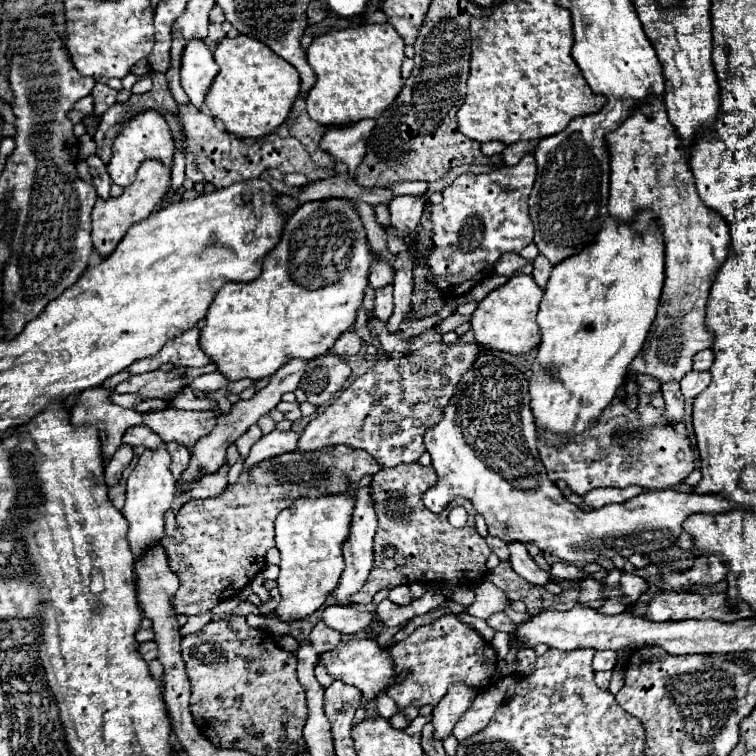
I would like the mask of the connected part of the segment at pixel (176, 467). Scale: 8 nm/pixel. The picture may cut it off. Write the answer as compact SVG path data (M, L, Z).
M168 442L168 452L172 456L172 474L174 478L178 478L186 468L188 468L188 462L190 462L190 450L182 444L176 444L176 442Z

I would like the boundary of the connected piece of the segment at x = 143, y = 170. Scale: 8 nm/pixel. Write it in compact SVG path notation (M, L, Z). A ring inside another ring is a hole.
M146 160L140 166L134 184L130 184L120 198L108 198L108 200L98 198L96 200L94 210L92 210L92 242L100 258L110 256L110 252L118 246L118 242L124 238L126 230L132 224L142 222L146 216L158 210L158 204L168 192L168 186L170 186L170 168L164 168L164 164L160 164L158 160Z

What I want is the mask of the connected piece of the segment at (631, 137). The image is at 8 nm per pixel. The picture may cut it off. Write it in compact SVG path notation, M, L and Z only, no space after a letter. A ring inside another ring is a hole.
M648 96L640 100L634 112L620 124L620 128L606 136L606 144L610 152L610 202L608 202L610 216L620 220L630 220L640 210L652 210L660 220L660 228L666 240L666 282L664 282L662 302L658 306L656 320L650 328L650 334L648 334L650 338L646 340L644 348L634 358L634 362L630 364L630 370L636 374L654 376L662 384L670 380L682 380L682 376L692 370L694 354L710 348L714 342L712 334L706 330L704 316L706 316L706 300L708 300L710 284L714 282L714 276L728 254L728 244L730 244L728 224L718 212L710 210L700 200L694 174L690 170L690 162L684 156L680 138L668 120L662 98Z

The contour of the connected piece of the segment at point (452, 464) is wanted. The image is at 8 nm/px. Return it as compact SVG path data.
M484 350L478 360L476 360L476 366L472 366L466 374L464 374L464 380L460 380L460 392L456 392L456 396L452 398L452 404L444 410L444 420L440 420L440 424L436 424L436 428L428 430L426 432L426 452L430 454L432 458L432 468L436 470L438 474L438 482L428 488L428 492L424 492L422 500L424 500L424 506L430 510L430 512L442 512L454 498L466 498L474 504L476 512L480 512L486 520L486 526L488 526L488 534L490 536L496 536L500 540L504 540L506 544L510 542L522 542L522 544L536 544L542 552L548 552L564 562L570 562L570 564L588 564L588 562L596 562L598 556L606 556L606 558L614 558L616 554L620 554L622 558L630 558L632 554L650 554L650 552L656 552L656 550L662 550L662 548L668 548L672 546L678 536L682 534L682 524L692 516L692 514L720 514L720 512L730 512L736 508L734 502L730 502L728 498L722 498L722 496L714 496L714 494L696 494L696 492L680 492L680 490L658 490L658 492L644 492L624 504L608 504L608 506L602 506L598 510L582 510L578 508L576 504L568 502L562 494L562 490L558 490L558 486L554 482L550 482L548 474L546 474L546 468L538 456L538 448L536 448L536 442L538 442L538 436L536 436L536 424L534 424L534 416L532 416L532 408L530 408L530 394L528 394L528 380L526 376L514 368L512 364L504 362L502 358L498 358L492 350Z

